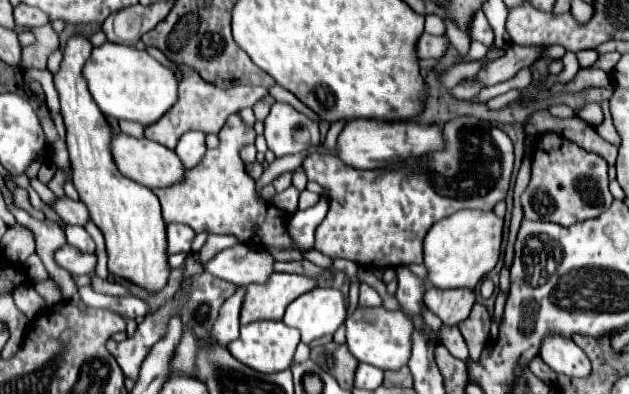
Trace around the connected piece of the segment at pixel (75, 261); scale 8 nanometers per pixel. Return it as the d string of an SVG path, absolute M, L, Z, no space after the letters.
M61 246L59 250L55 250L55 262L69 270L73 276L81 276L81 274L91 274L95 270L95 254L87 254L87 252L81 252L77 250L75 246Z

